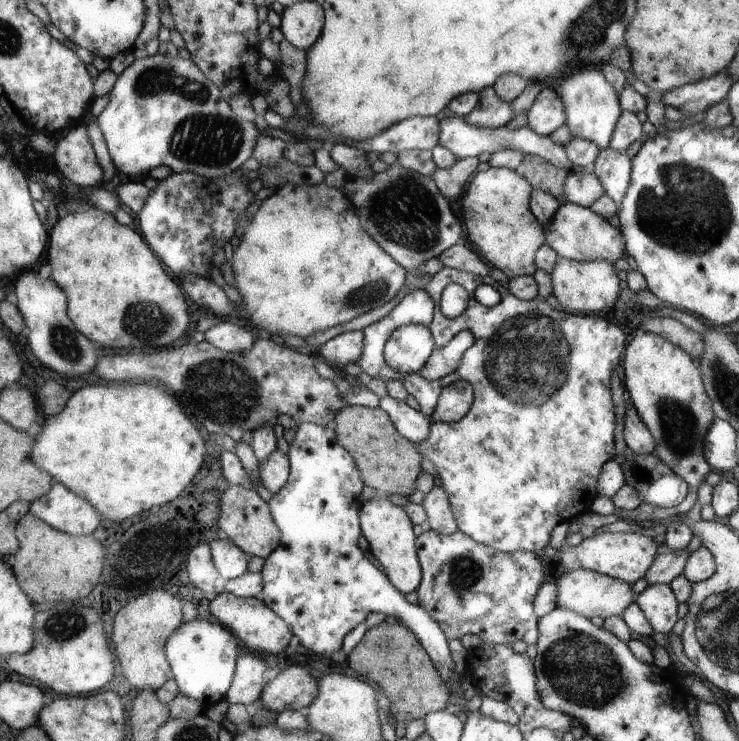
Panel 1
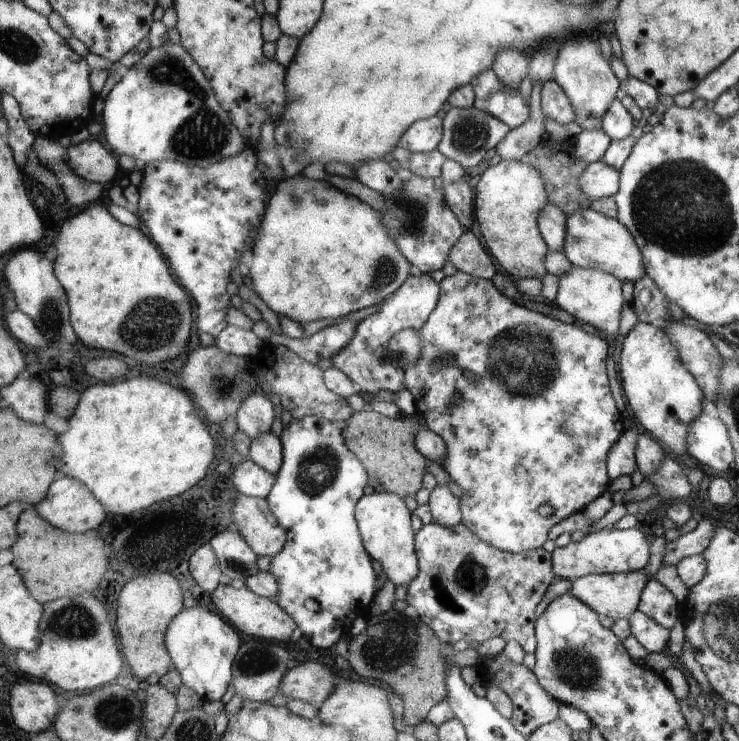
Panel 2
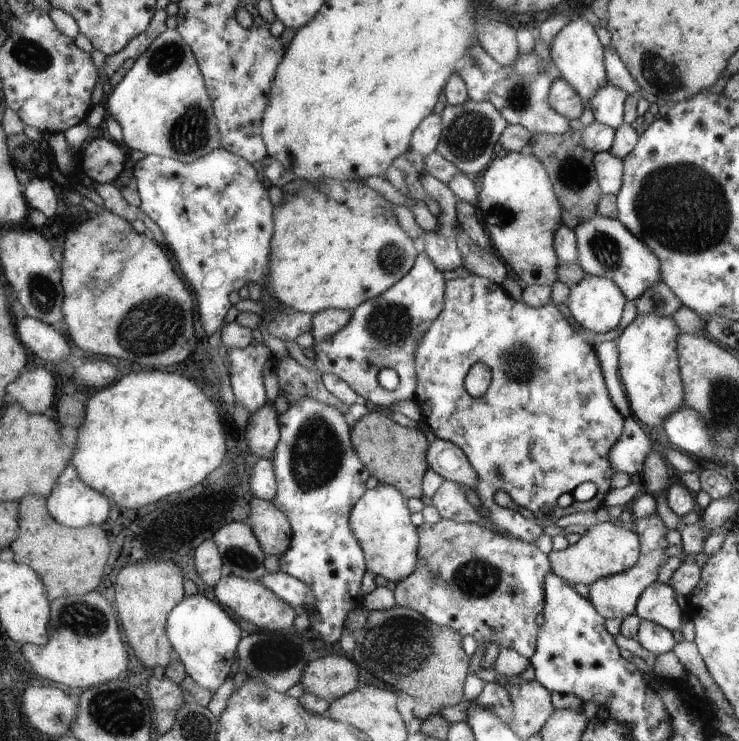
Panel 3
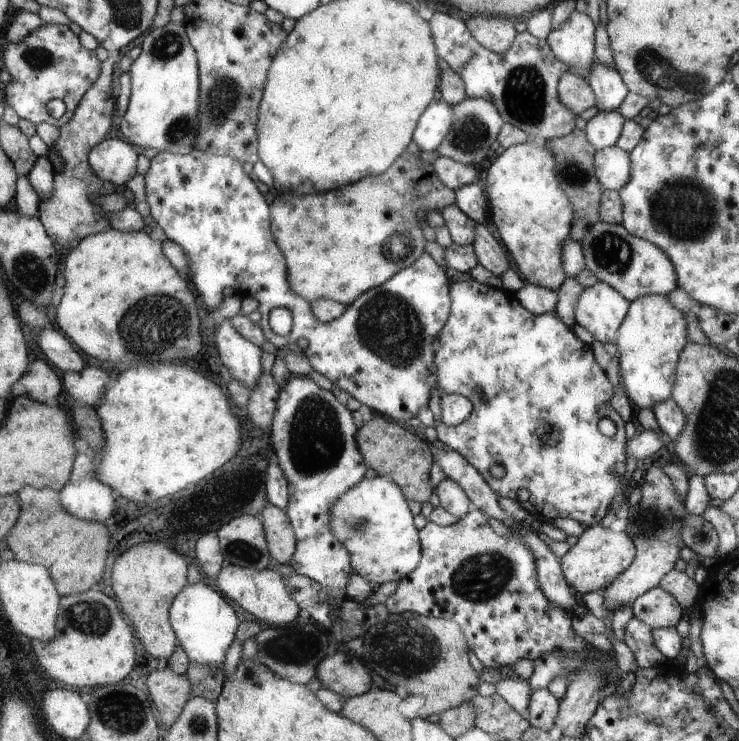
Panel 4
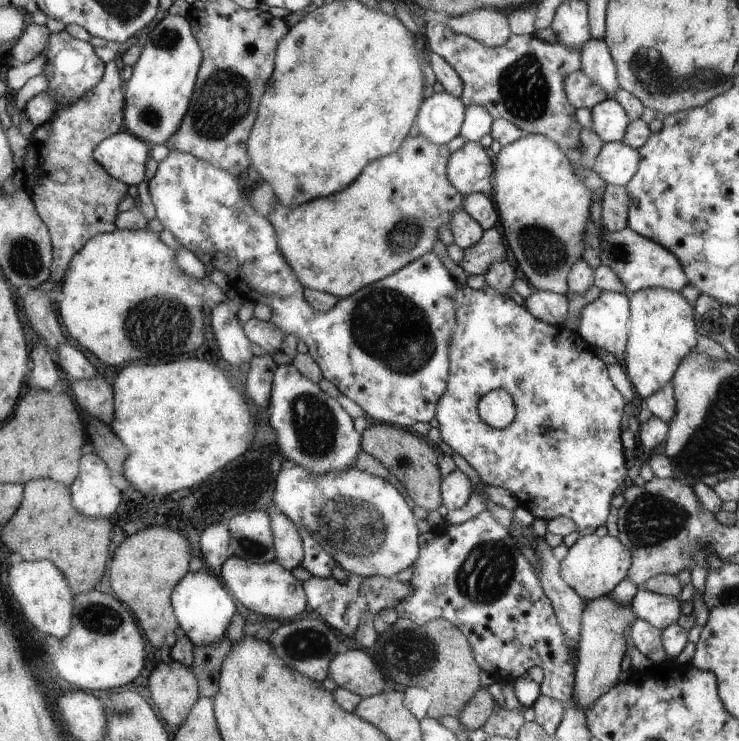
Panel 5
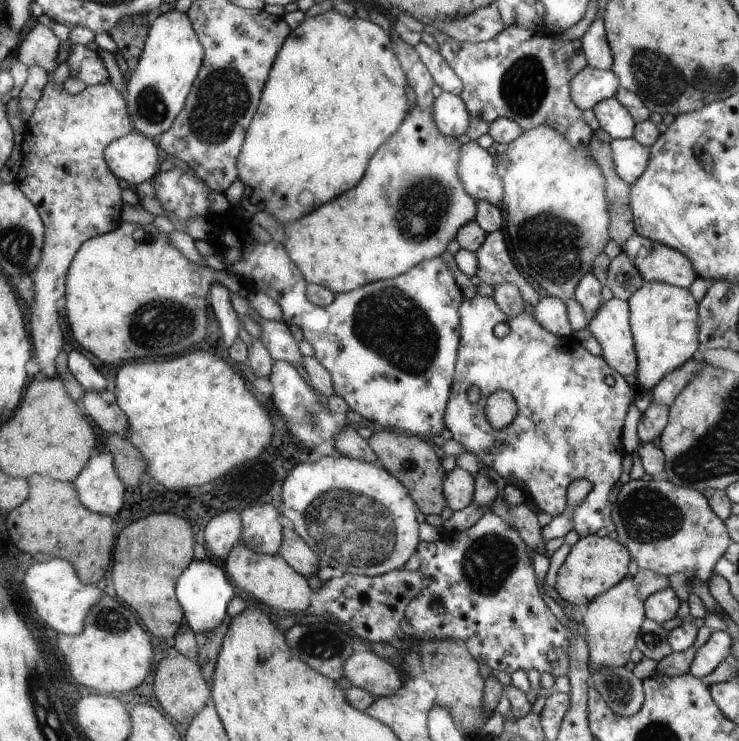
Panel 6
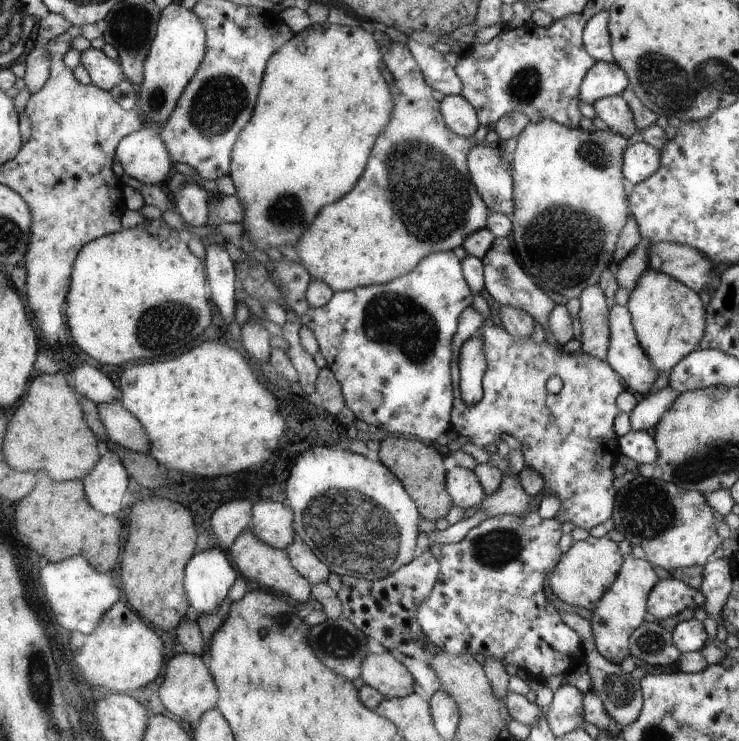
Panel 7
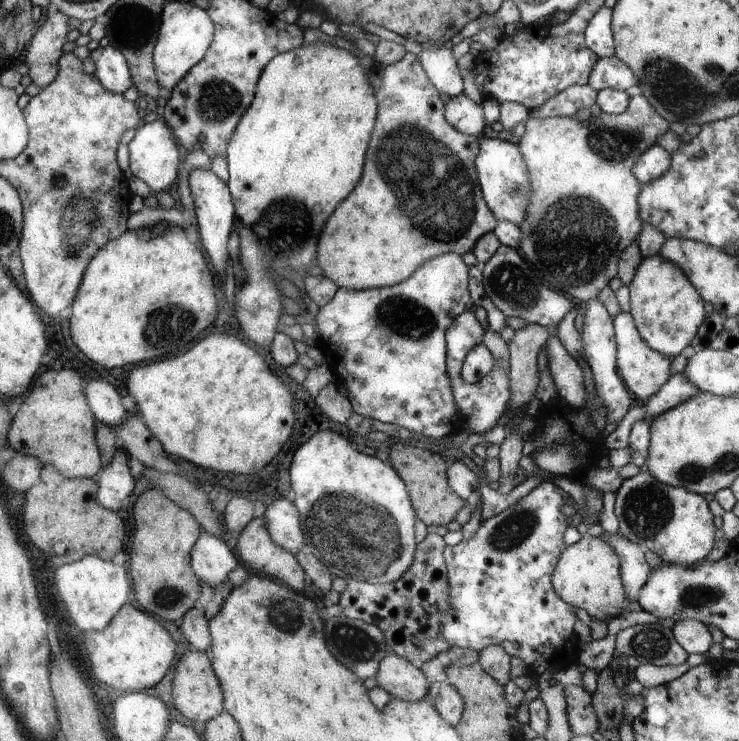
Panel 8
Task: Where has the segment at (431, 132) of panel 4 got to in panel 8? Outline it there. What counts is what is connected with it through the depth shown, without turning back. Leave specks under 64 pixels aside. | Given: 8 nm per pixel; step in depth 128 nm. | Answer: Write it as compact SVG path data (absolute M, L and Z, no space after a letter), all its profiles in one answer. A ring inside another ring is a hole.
M465 94L451 97L447 104L447 120L460 132L479 135L486 126L482 105Z

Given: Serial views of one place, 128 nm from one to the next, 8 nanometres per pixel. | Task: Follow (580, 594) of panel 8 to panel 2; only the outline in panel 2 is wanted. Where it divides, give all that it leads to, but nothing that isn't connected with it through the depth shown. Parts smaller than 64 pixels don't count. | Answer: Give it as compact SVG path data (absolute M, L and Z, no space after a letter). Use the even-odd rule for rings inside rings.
M638 526L626 530L606 528L601 532L588 534L582 540L571 540L570 544L554 549L551 555L554 573L558 579L573 581L593 573L613 575L644 570L650 556L650 544L646 536L638 530Z

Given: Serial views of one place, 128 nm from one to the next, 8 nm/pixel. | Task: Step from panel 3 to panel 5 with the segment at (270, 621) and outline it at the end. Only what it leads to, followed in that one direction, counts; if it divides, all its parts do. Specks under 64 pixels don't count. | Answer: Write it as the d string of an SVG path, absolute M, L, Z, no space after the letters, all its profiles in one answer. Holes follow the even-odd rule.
M239 556L228 557L219 572L220 578L232 596L248 610L256 614L264 614L276 620L288 620L296 612L304 612L306 608L306 590L288 569L277 560L267 563L253 563Z

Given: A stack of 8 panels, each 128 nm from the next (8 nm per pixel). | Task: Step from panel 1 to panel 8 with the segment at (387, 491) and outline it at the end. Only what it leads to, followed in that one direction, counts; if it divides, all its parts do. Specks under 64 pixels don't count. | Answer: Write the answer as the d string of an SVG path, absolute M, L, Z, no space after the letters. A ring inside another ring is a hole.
M408 442L394 444L390 448L390 463L407 481L408 492L417 515L426 526L446 526L455 520L456 514L464 506L464 499L446 480L446 462L433 452L422 450L416 445L408 446Z

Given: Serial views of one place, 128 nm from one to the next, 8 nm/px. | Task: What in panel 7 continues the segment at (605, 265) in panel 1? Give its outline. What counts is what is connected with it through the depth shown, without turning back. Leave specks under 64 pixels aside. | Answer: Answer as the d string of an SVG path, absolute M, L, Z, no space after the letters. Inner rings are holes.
M616 304L609 309L609 331L609 349L604 360L625 380L624 384L628 385L630 392L647 395L654 388L659 370L642 347L642 342L635 332L634 318L631 312L628 312L627 305Z

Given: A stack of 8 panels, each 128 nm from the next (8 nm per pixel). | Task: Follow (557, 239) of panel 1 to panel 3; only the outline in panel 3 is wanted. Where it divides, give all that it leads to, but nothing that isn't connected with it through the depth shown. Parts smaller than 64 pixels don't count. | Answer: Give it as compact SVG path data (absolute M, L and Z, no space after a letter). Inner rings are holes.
M596 214L590 220L580 223L574 232L579 246L578 264L588 275L613 280L628 300L634 302L662 280L659 257L617 218Z

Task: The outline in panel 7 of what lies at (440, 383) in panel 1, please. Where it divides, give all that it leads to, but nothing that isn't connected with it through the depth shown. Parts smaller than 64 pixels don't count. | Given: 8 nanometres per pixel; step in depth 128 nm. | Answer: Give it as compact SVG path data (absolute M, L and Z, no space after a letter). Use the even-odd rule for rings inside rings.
M474 307L465 308L459 316L458 319L458 332L455 332L455 335L452 339L452 382L454 382L454 400L453 407L451 410L451 426L452 430L458 432L460 440L470 441L476 446L483 447L484 449L497 448L502 440L502 434L510 434L517 438L521 442L521 450L525 458L525 466L532 468L533 470L538 471L542 478L544 479L544 488L542 494L548 494L549 496L556 496L561 502L561 508L558 514L555 517L558 517L561 522L570 521L573 522L577 527L585 528L590 530L598 524L602 524L606 518L612 516L612 510L615 510L615 500L617 495L617 490L614 490L615 487L615 475L612 471L615 462L620 458L620 448L618 448L619 440L616 440L616 434L612 430L614 426L614 418L618 416L618 406L616 406L616 398L618 394L624 390L624 384L622 384L621 376L613 369L607 361L599 359L598 357L592 358L592 356L579 352L577 354L566 353L562 350L562 346L548 345L545 340L542 344L537 344L532 339L527 341L516 341L514 337L504 328L495 327L491 318L489 320L484 320L481 313L476 311ZM472 335L480 335L485 340L485 359L487 360L487 369L485 370L483 376L483 397L476 401L474 404L468 404L467 401L463 400L462 390L459 388L460 383L460 368L459 368L459 356L460 356L460 347L471 338ZM552 376L558 376L562 380L562 389L557 394L550 394L546 390L546 382L548 378Z

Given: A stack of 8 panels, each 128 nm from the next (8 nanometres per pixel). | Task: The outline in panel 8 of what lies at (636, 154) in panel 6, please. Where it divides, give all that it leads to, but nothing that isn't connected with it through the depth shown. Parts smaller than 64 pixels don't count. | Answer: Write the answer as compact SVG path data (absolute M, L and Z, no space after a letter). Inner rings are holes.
M652 145L634 166L635 176L642 185L660 178L671 167L671 153L660 145Z

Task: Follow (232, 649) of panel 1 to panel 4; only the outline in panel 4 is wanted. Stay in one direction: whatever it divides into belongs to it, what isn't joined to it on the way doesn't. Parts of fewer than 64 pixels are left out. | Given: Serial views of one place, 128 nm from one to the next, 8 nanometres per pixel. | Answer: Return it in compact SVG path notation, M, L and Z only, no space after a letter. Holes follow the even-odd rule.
M206 579L187 583L175 596L170 608L170 619L175 635L179 636L180 646L188 653L191 661L212 670L218 670L225 663L228 647L241 623L228 599Z

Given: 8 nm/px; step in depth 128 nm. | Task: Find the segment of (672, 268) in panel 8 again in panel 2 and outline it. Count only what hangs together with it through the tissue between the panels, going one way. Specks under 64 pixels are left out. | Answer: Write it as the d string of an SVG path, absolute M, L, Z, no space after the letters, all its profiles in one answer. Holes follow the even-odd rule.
M638 322L622 340L620 348L620 378L622 384L618 386L620 398L627 407L628 413L640 430L649 433L656 441L669 449L670 453L678 457L689 455L689 434L696 419L703 414L705 393L695 374L684 365L674 342L670 340L662 327L654 324Z

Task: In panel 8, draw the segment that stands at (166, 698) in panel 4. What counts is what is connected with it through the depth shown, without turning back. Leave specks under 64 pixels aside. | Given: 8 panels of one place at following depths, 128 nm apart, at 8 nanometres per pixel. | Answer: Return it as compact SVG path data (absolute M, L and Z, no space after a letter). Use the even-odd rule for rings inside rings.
M186 647L184 654L176 664L176 674L173 679L172 698L176 709L178 709L186 718L196 723L207 723L214 717L217 717L226 706L222 706L222 690L220 690L219 678L215 675L211 661L206 652L193 650Z

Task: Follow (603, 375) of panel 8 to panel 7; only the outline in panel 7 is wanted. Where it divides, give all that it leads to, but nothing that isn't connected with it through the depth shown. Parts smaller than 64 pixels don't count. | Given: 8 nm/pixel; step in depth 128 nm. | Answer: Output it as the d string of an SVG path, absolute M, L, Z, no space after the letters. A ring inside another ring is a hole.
M596 284L589 286L580 299L582 325L581 352L604 360L609 349L609 304Z

